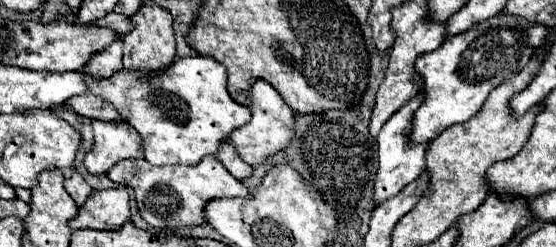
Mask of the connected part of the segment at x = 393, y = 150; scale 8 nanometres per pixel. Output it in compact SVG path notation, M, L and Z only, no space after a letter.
M418 99L408 101L400 111L396 111L396 115L390 121L386 121L382 131L378 133L380 163L378 163L378 173L374 181L374 205L380 205L388 197L398 195L410 181L418 179L426 169L426 161L424 161L426 145L416 145L416 143L410 143L410 139L406 139L406 119L410 119L410 111L414 111L414 107L418 107Z

